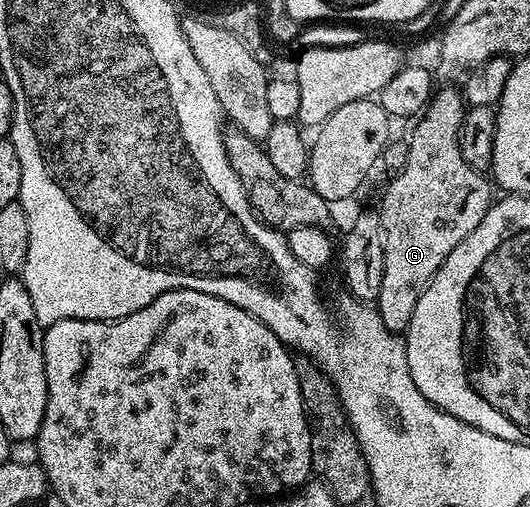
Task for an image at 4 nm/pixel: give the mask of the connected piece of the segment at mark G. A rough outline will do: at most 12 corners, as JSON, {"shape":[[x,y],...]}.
{"shape":[[440,86],[377,207],[377,310],[406,332],[492,180],[461,153],[462,90]]}

